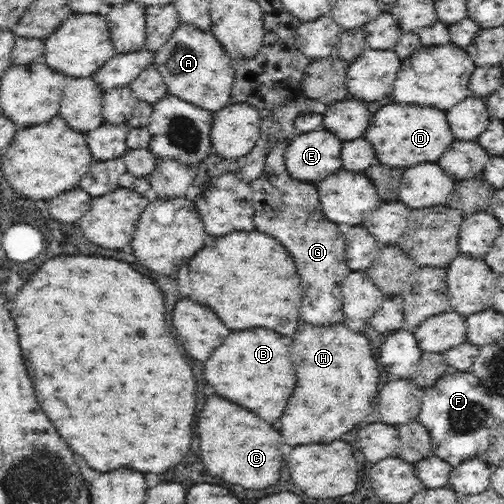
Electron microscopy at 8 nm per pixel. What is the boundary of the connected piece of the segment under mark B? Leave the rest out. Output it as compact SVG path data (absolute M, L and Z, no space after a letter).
M250 328L242 332L232 332L222 346L218 346L204 368L206 382L224 396L240 406L256 412L264 420L278 420L294 392L296 370L290 360L292 338L282 336L266 328Z

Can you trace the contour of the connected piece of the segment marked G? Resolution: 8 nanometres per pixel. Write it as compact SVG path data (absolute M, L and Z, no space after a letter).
M276 142L274 150L268 155L265 162L264 172L252 180L252 204L256 214L254 214L254 224L258 232L264 232L268 236L276 236L278 242L282 242L288 252L292 252L292 258L298 266L298 274L302 278L302 286L306 290L304 302L300 308L300 326L312 324L312 326L335 326L342 324L347 317L343 311L343 280L349 275L351 270L346 264L344 237L336 223L329 221L322 212L319 201L319 192L314 188L313 183L300 183L288 175L284 166L284 150L286 144Z

